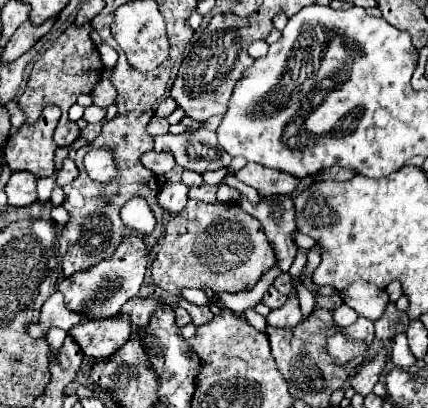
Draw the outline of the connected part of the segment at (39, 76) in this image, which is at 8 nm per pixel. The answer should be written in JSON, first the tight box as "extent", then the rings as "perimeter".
{"extent":[19,24,103,146],"perimeter":[[[91,24],[69,26],[35,62],[27,88],[25,88],[23,96],[19,96],[19,106],[25,110],[27,122],[29,122],[29,116],[41,114],[41,110],[47,104],[57,104],[61,108],[61,122],[55,132],[55,142],[59,146],[69,146],[79,136],[79,126],[67,118],[67,110],[71,104],[75,104],[79,94],[89,94],[93,90],[93,86],[97,84],[97,80],[103,72],[103,64],[101,64],[97,46],[93,44],[93,40],[89,36],[91,28]]]}

